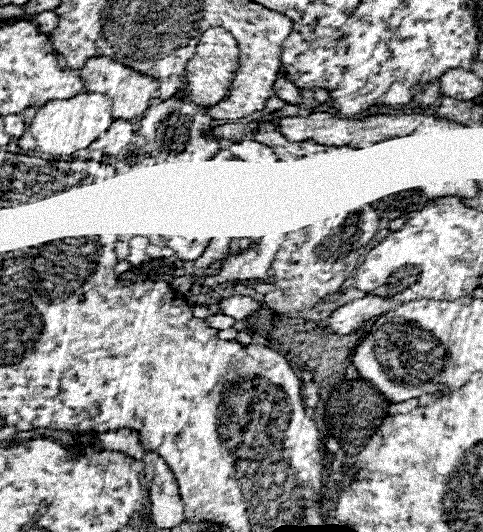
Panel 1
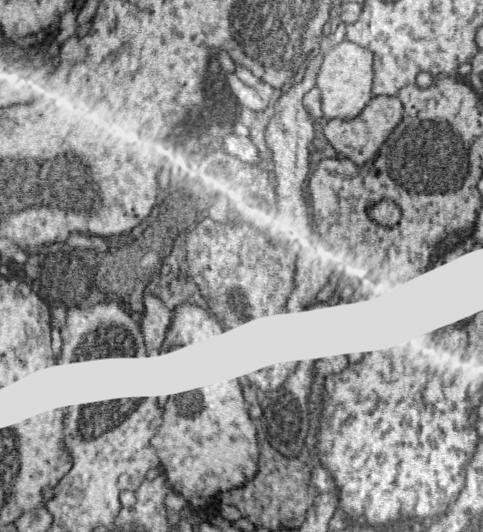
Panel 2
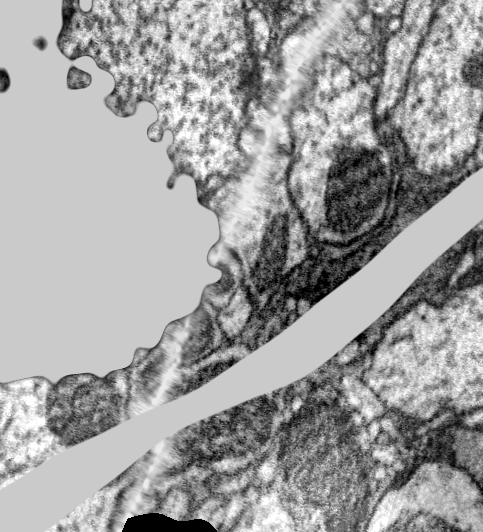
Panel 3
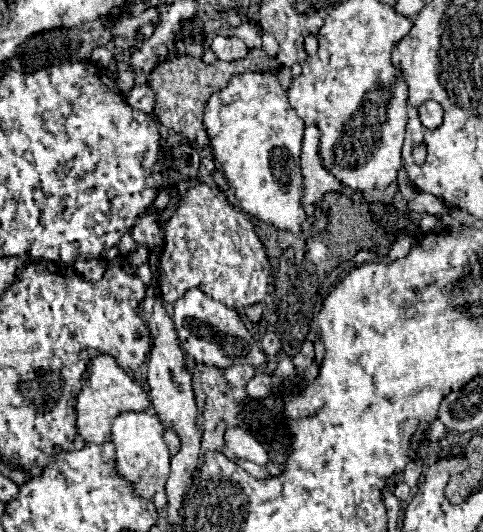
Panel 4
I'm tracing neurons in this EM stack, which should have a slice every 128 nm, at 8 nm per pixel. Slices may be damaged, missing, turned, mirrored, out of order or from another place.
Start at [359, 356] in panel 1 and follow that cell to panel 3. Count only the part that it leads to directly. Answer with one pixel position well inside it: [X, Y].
[479, 36]

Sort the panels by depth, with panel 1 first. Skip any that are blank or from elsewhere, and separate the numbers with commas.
1, 2, 4, 3

